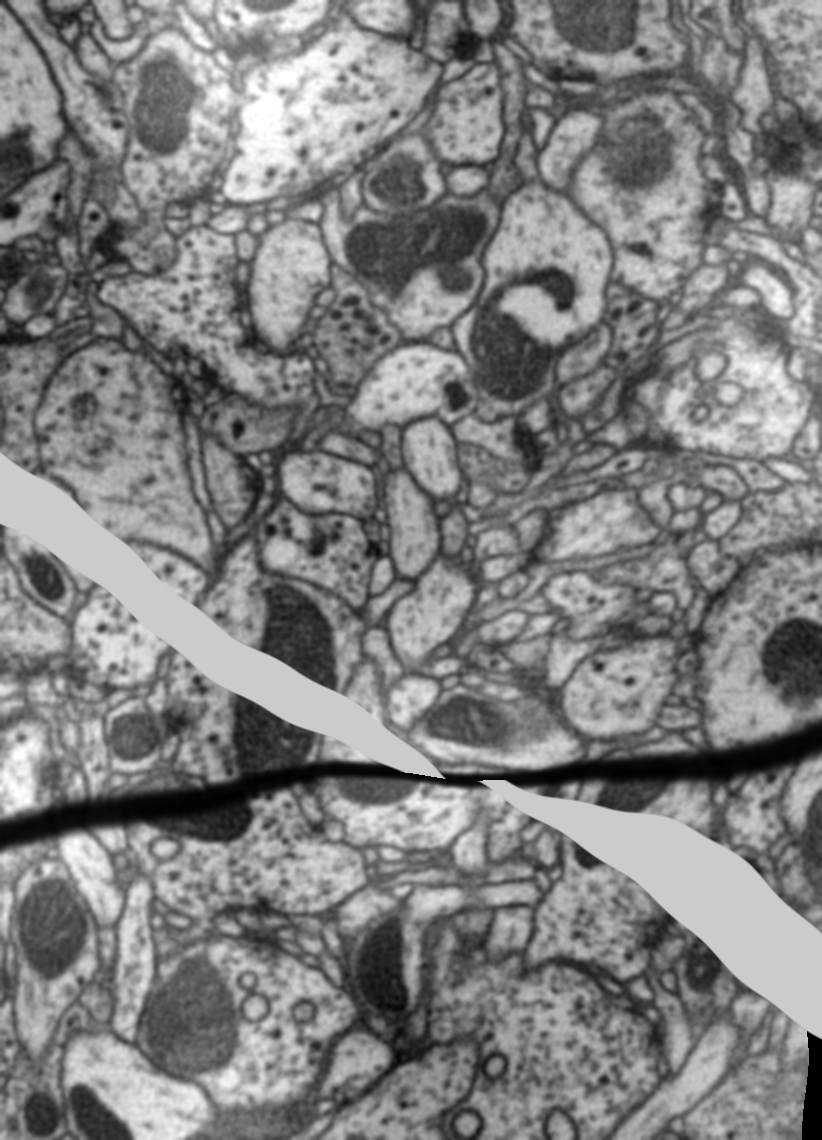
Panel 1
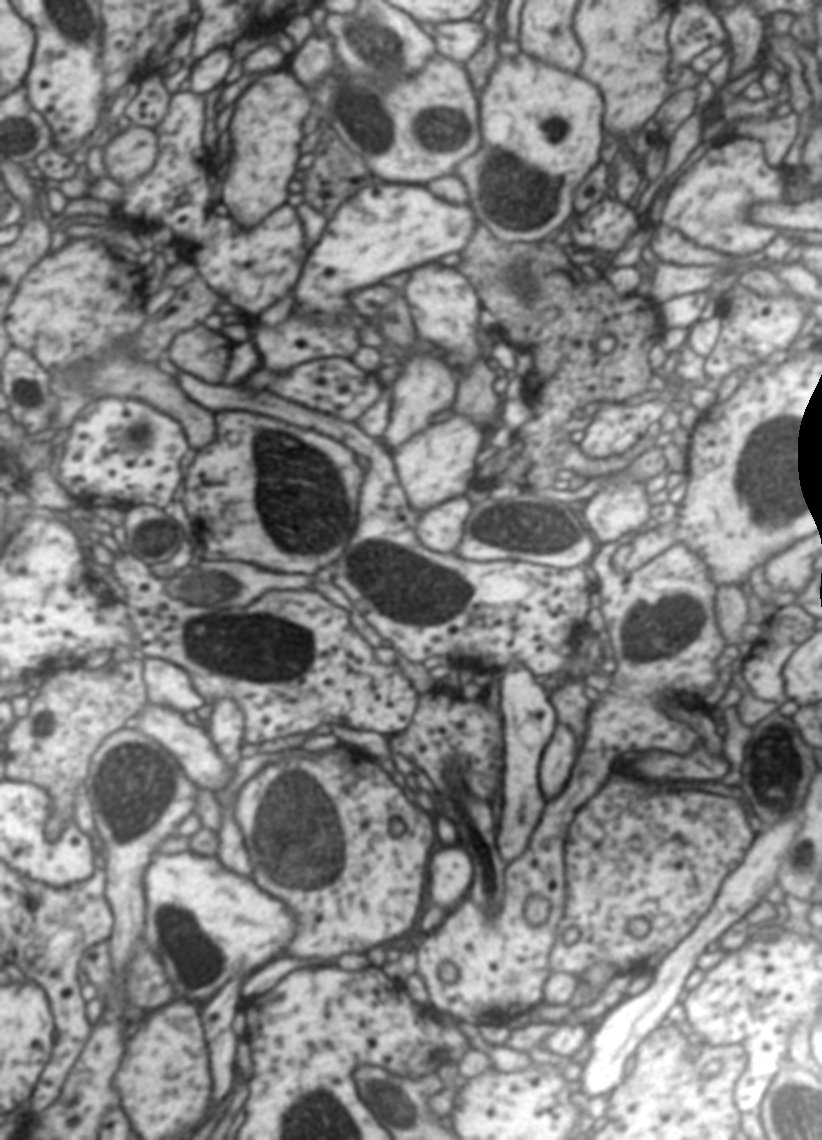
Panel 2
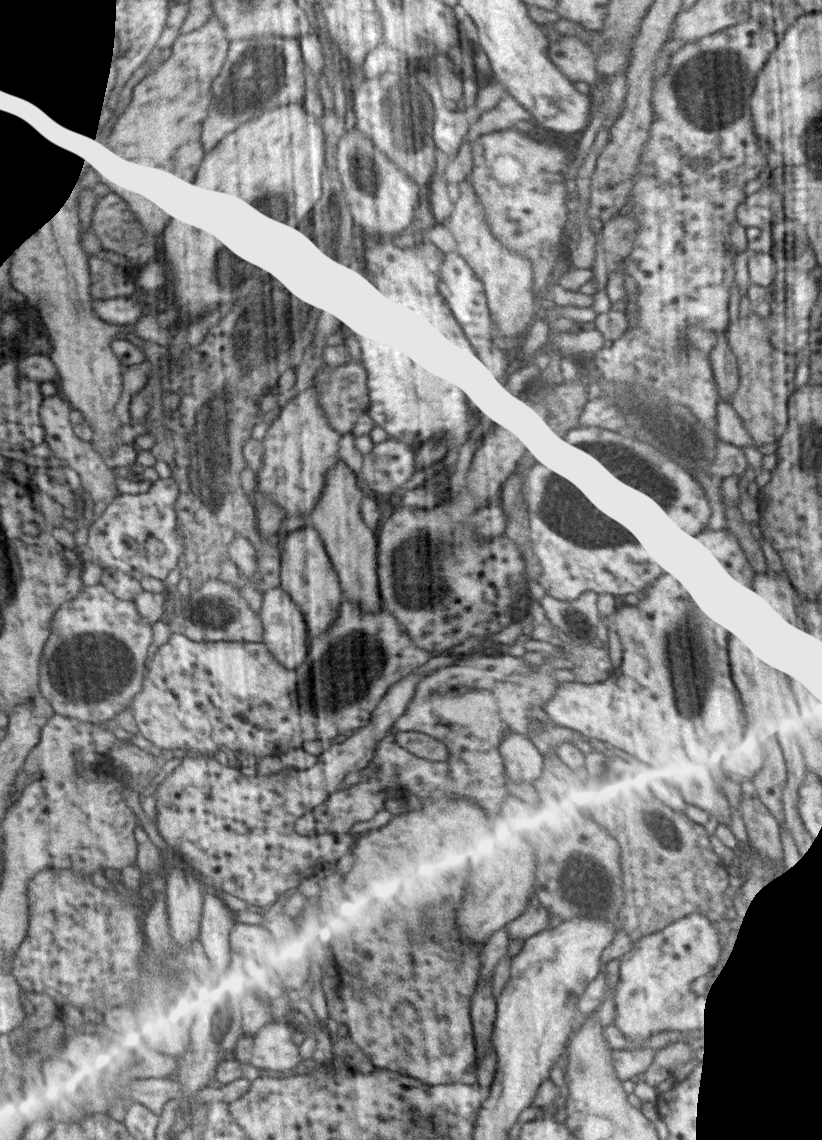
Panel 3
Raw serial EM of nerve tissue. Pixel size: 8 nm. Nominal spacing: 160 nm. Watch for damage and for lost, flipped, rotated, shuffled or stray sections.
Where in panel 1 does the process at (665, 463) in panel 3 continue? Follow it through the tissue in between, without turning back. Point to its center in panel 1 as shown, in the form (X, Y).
(119, 638)

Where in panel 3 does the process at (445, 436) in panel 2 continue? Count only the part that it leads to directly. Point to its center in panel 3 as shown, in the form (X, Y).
(304, 574)

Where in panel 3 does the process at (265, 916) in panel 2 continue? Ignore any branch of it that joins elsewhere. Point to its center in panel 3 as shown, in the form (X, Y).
(535, 1014)

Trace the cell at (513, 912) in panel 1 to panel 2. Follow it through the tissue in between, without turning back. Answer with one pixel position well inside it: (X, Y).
(559, 757)

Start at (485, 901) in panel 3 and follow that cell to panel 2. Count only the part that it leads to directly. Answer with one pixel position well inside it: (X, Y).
(194, 750)

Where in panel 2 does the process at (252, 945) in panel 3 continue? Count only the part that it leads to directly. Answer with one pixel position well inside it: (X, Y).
(451, 873)

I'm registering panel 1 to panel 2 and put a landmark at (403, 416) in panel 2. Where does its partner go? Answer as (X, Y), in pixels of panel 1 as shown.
(394, 588)

